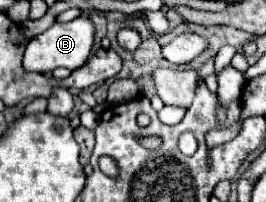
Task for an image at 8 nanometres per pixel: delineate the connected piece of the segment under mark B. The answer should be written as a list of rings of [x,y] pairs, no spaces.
[[[75,18],[65,24],[55,22],[49,30],[35,36],[27,44],[27,50],[23,56],[23,68],[27,72],[37,72],[37,74],[51,74],[59,66],[77,70],[87,62],[91,46],[93,46],[93,22],[89,18]]]

